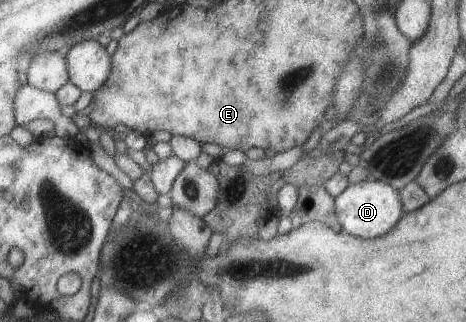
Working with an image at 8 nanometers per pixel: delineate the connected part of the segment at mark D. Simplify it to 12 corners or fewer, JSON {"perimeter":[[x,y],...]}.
{"perimeter":[[349,184],[333,198],[341,230],[388,233],[403,214],[398,191]]}

